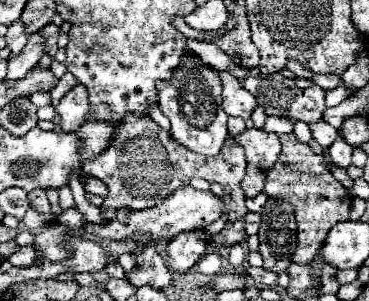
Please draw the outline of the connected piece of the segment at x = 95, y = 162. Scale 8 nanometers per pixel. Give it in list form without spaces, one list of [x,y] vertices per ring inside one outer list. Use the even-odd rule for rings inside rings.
[[[127,113],[125,119],[119,123],[111,123],[115,133],[109,141],[109,145],[95,155],[93,159],[83,159],[83,171],[101,179],[101,181],[111,181],[111,195],[105,197],[101,211],[107,209],[121,209],[121,207],[131,207],[131,209],[147,209],[153,207],[159,199],[167,197],[181,185],[189,185],[193,177],[203,177],[209,183],[221,183],[231,189],[231,213],[229,219],[235,221],[237,217],[243,217],[247,213],[245,209],[245,197],[239,189],[241,179],[245,177],[245,151],[243,147],[229,135],[225,139],[225,145],[219,155],[197,155],[183,147],[179,141],[171,137],[169,131],[161,129],[151,117],[141,117],[139,113]],[[143,183],[143,187],[141,187]],[[141,191],[143,191],[143,207],[141,207]]]

